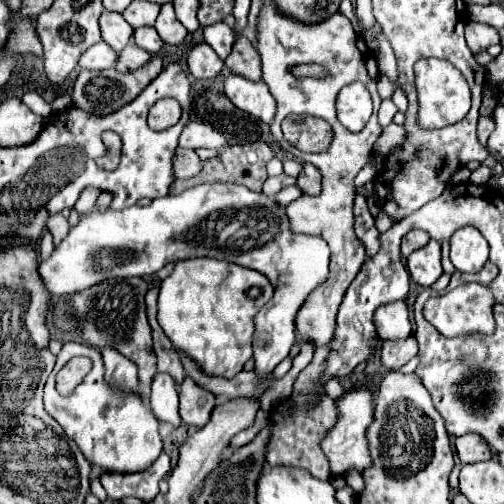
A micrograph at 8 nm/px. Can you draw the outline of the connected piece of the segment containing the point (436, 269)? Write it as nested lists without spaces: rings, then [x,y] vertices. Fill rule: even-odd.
[[[429,240],[423,248],[415,250],[409,258],[407,258],[407,268],[411,278],[423,286],[429,288],[441,274],[441,244],[437,240]]]

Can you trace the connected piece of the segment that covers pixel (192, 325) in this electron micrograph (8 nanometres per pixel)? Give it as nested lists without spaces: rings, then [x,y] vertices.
[[[189,258],[177,262],[175,270],[161,282],[157,316],[161,328],[165,328],[165,334],[173,342],[175,350],[185,352],[207,374],[231,378],[237,372],[241,372],[243,364],[251,358],[253,332],[255,332],[253,318],[271,298],[273,298],[273,286],[269,284],[269,278],[265,278],[265,274],[257,270],[229,264],[215,258]]]

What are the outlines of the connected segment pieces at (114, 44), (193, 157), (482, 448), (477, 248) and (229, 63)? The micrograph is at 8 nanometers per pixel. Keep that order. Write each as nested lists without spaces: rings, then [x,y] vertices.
[[[103,10],[101,18],[99,18],[99,24],[101,24],[103,40],[105,40],[115,52],[121,52],[121,50],[129,44],[129,40],[133,38],[133,28],[125,22],[123,14],[119,14],[119,12]]]
[[[177,148],[175,158],[173,158],[173,172],[175,178],[191,178],[197,176],[201,170],[201,160],[197,158],[197,154],[193,150],[185,150],[185,148]]]
[[[465,434],[455,440],[457,456],[463,464],[471,462],[481,462],[481,460],[491,460],[491,450],[489,444],[479,436],[479,434]]]
[[[465,226],[451,236],[451,262],[459,272],[477,272],[487,262],[489,246],[479,230]]]
[[[241,36],[233,44],[233,52],[225,60],[225,66],[249,80],[261,80],[261,58],[253,42],[247,36]]]

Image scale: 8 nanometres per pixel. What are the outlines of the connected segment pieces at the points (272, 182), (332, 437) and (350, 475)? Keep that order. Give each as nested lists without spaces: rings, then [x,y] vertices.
[[[284,173],[275,177],[268,177],[265,184],[263,184],[263,194],[265,194],[265,196],[275,196],[279,190],[295,185],[295,183],[295,178],[287,176]]]
[[[367,386],[347,390],[347,394],[337,402],[339,420],[337,420],[335,428],[327,434],[327,438],[325,438],[323,444],[321,444],[325,456],[327,456],[329,462],[331,462],[331,472],[333,472],[333,474],[345,474],[351,466],[357,468],[359,472],[363,472],[365,468],[371,466],[365,430],[367,430],[367,426],[373,422],[373,408],[375,408],[373,394],[371,394],[371,390],[369,390]]]
[[[350,469],[347,472],[345,475],[345,480],[346,483],[351,486],[351,488],[353,488],[357,494],[361,493],[365,488],[365,483],[362,475],[354,469]]]

